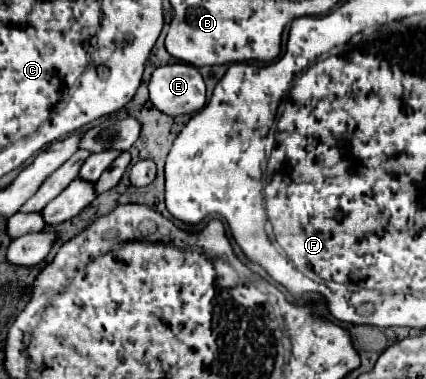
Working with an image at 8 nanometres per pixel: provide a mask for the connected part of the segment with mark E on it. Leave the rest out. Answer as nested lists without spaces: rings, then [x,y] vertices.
[[[170,63],[152,73],[150,99],[166,115],[196,113],[206,103],[206,85],[196,67]]]

